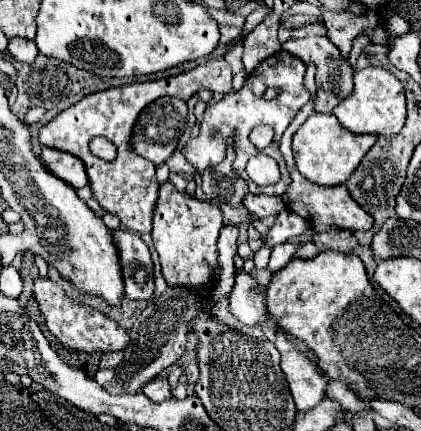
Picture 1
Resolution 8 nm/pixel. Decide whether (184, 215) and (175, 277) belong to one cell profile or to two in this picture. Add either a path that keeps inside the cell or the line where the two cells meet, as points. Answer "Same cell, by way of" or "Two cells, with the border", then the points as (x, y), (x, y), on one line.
Same cell, by way of (170, 271)

